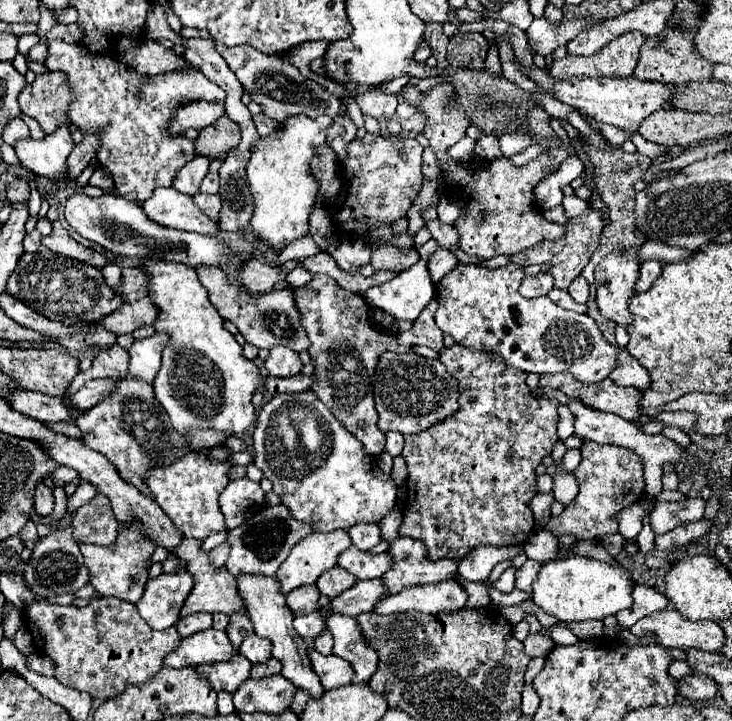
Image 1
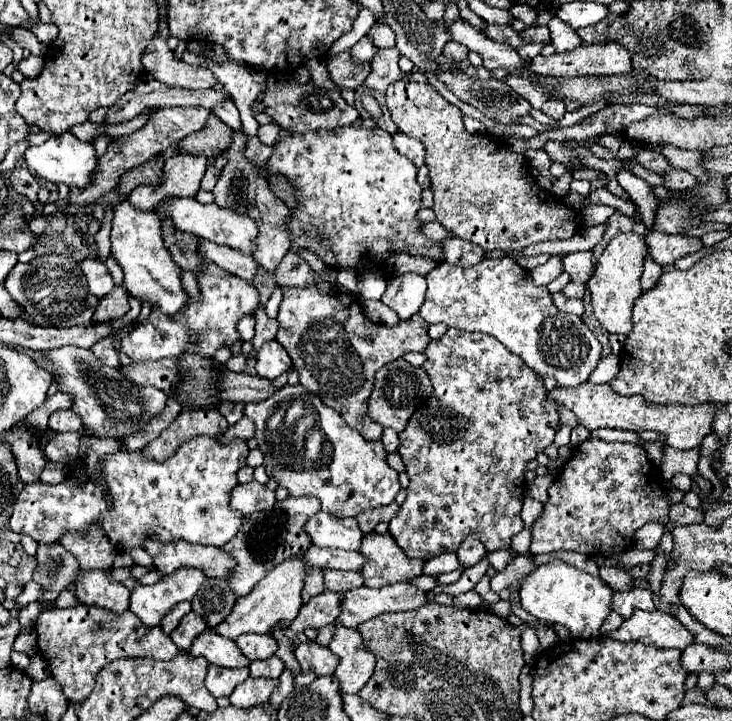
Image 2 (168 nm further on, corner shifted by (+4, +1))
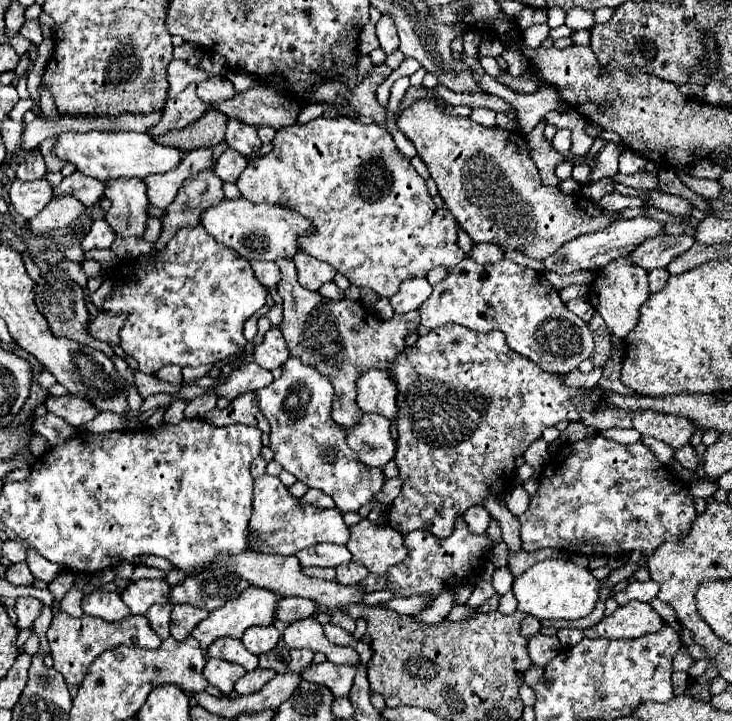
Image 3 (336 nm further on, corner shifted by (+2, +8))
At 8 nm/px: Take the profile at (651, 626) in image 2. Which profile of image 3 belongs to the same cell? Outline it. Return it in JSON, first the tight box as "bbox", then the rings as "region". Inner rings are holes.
{"bbox":[584,601,664,639],"region":[[[632,601],[618,607],[614,615],[604,617],[598,625],[584,629],[584,635],[604,639],[634,639],[660,629],[664,629],[664,619],[652,609],[652,605]]]}

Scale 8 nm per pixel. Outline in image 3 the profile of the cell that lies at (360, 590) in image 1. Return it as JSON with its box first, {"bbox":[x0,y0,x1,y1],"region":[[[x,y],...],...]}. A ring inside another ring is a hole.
{"bbox":[276,597,318,623],"region":[[[284,597],[276,607],[276,617],[284,623],[294,623],[318,613],[318,605],[312,599],[304,597]]]}

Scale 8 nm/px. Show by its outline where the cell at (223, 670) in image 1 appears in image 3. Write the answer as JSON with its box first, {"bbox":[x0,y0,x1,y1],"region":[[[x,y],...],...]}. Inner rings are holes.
{"bbox":[204,659,246,695],"region":[[[208,659],[204,667],[206,681],[218,687],[224,695],[230,695],[234,691],[234,683],[244,675],[246,675],[246,669],[242,665],[222,661],[222,659]]]}

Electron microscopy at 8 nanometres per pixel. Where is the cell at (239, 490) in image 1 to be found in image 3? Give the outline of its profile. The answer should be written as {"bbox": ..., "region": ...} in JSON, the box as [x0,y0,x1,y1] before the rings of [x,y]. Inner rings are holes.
{"bbox":[250,475,350,555],"region":[[[262,475],[254,479],[254,513],[250,519],[250,529],[254,529],[260,535],[258,547],[252,549],[278,555],[294,555],[300,549],[318,543],[346,545],[350,539],[350,527],[344,523],[342,513],[336,511],[336,507],[332,509],[320,509],[314,505],[300,507],[298,499],[294,499],[282,485],[282,481],[272,475]]]}

